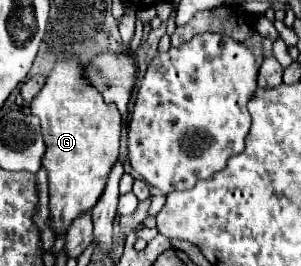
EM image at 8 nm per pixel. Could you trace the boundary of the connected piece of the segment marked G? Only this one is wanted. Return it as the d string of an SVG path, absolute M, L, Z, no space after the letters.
M74 57L54 65L30 109L32 115L40 119L46 143L42 167L48 173L50 227L58 239L68 231L72 221L90 211L104 193L108 173L118 161L122 117L116 105L106 105L102 95L86 83L84 67Z

